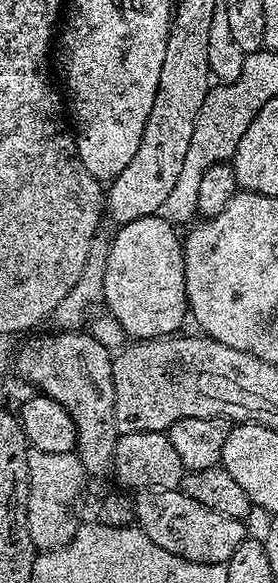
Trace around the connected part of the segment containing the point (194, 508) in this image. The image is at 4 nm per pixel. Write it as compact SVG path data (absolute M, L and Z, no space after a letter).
M140 491L134 496L135 523L149 541L169 549L169 553L182 555L194 563L230 563L237 547L249 538L247 523L241 519L225 517L225 513L211 511L201 501L193 501L184 491Z

